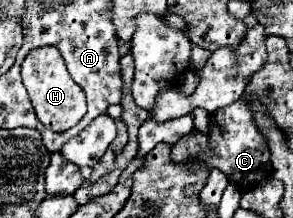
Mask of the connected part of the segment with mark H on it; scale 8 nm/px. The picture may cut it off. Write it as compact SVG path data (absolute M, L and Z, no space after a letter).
M44 46L32 50L22 62L22 80L30 94L32 106L36 110L38 120L54 132L66 132L74 124L78 124L87 111L86 97L83 90L70 78L64 58L54 46Z

